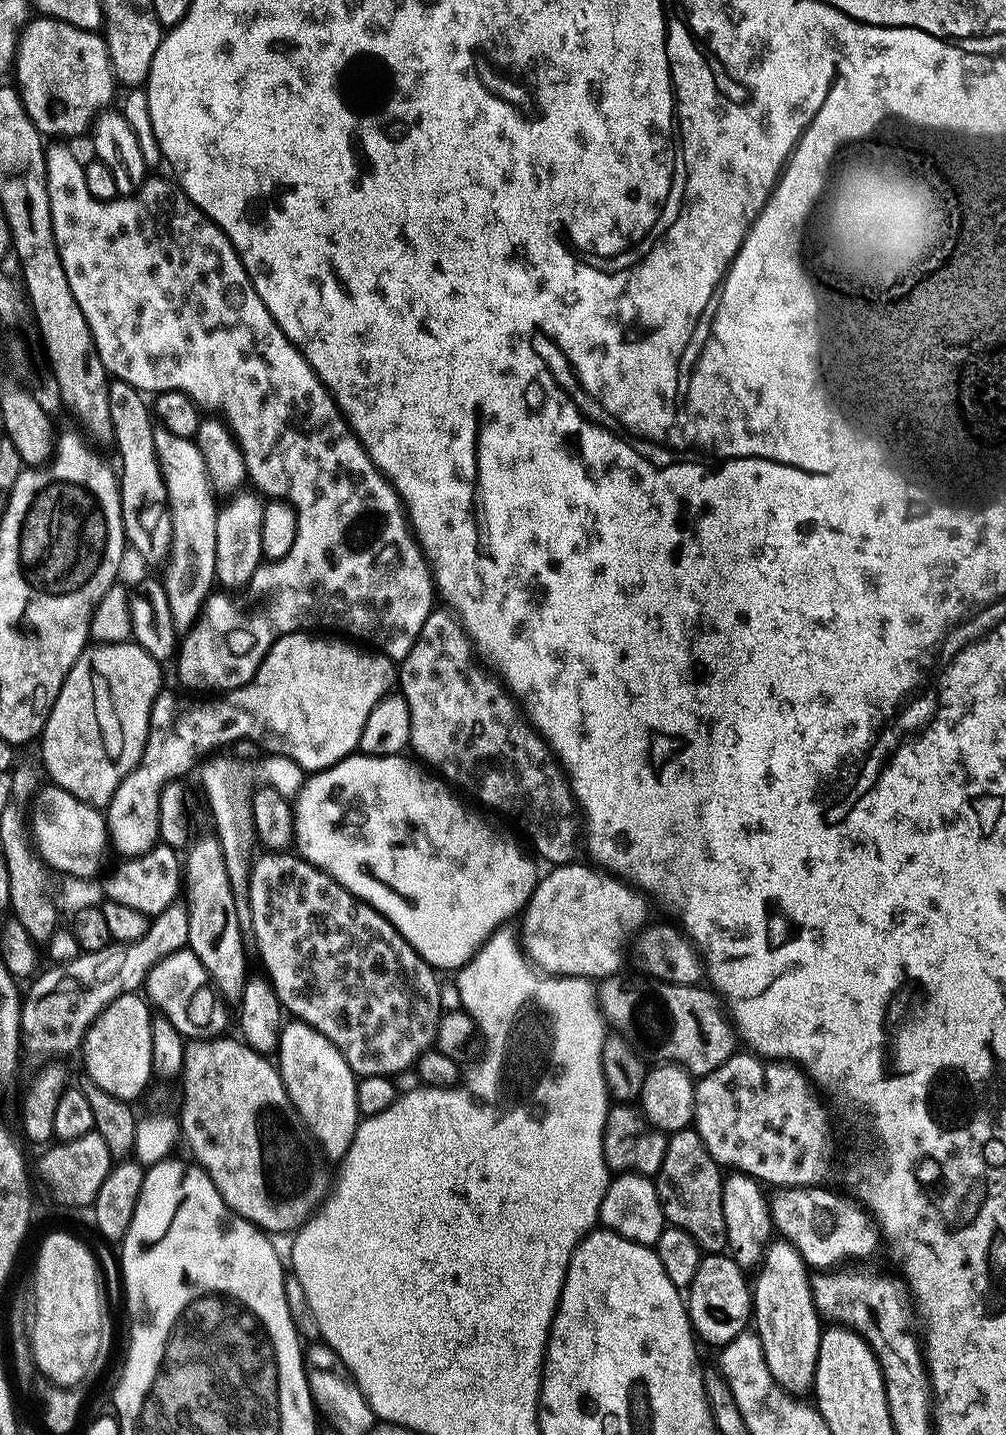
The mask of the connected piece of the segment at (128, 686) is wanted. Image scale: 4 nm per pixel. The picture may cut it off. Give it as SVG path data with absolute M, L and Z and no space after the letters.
M135 642L93 643L85 647L82 655L74 662L70 674L66 674L62 690L58 690L58 698L38 737L40 760L48 771L47 779L51 783L74 794L74 798L86 802L92 808L107 809L122 778L126 778L126 774L130 774L130 770L134 770L142 758L150 726L150 710L154 706L154 698L162 690L160 668L161 661L155 660Z

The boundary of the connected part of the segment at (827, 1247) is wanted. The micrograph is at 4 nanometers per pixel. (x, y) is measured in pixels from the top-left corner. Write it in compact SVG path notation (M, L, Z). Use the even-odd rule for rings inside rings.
M825 1186L810 1188L777 1187L771 1193L768 1209L772 1212L772 1226L779 1239L788 1241L798 1250L805 1264L812 1270L826 1270L843 1265L850 1256L868 1256L878 1248L878 1229L865 1209L847 1195L835 1196Z

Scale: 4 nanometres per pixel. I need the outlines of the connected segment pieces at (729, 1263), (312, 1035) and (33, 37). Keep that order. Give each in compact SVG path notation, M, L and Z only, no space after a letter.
M704 1254L694 1274L694 1282L686 1289L688 1317L692 1330L701 1341L715 1346L730 1343L749 1327L753 1319L752 1288L745 1269L738 1266L727 1254Z
M288 1022L281 1027L279 1056L278 1067L282 1082L286 1086L286 1094L298 1110L305 1128L311 1132L312 1138L316 1141L321 1153L329 1161L339 1162L343 1160L346 1150L350 1150L350 1142L354 1142L356 1125L362 1119L358 1110L358 1098L356 1097L358 1079L356 1073L350 1070L346 1058L342 1058L338 1046L334 1046L334 1042L330 1042L330 1038L318 1034L318 1030L314 1030L310 1025L299 1022Z
M37 15L21 28L16 42L15 72L14 87L20 93L22 106L26 114L30 114L37 130L48 138L80 136L83 132L85 135L91 129L96 113L111 105L108 103L112 100L112 91L118 88L103 35L96 30L79 28L65 20L54 20L51 16Z

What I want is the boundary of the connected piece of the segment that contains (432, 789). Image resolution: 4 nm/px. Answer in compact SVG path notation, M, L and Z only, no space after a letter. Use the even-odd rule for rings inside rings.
M353 754L340 760L332 767L311 773L300 785L300 789L295 793L292 802L294 846L297 853L304 860L311 862L314 867L320 868L327 876L334 878L347 892L366 901L376 912L382 913L403 934L403 937L410 942L412 948L419 953L427 964L440 972L443 972L443 970L454 972L463 968L495 932L503 929L507 925L504 923L511 916L516 918L523 913L525 906L528 905L529 898L532 897L536 889L538 872L528 868L533 860L531 855L529 855L530 857L524 856L521 860L512 860L508 864L508 852L518 851L520 848L519 842L514 837L507 836L502 829L495 828L483 816L483 814L485 815L483 811L480 811L480 813L475 812L472 808L467 808L455 796L457 793L439 775L433 774L423 763L415 759L412 759L412 761L406 757L407 755L404 754L399 756Z

